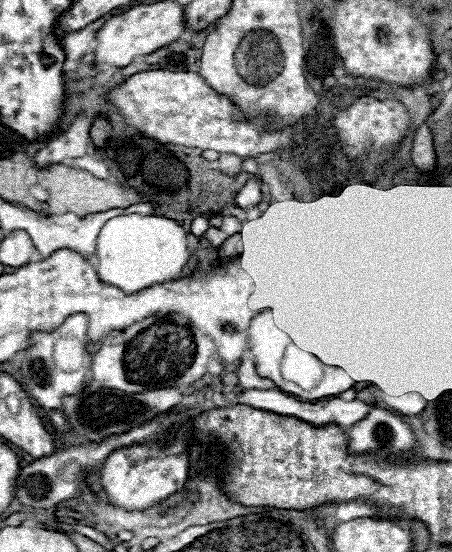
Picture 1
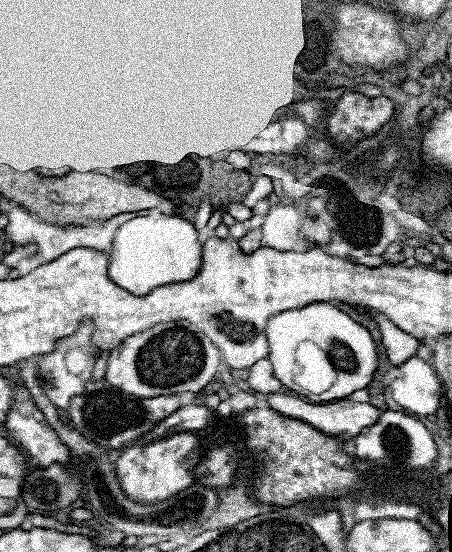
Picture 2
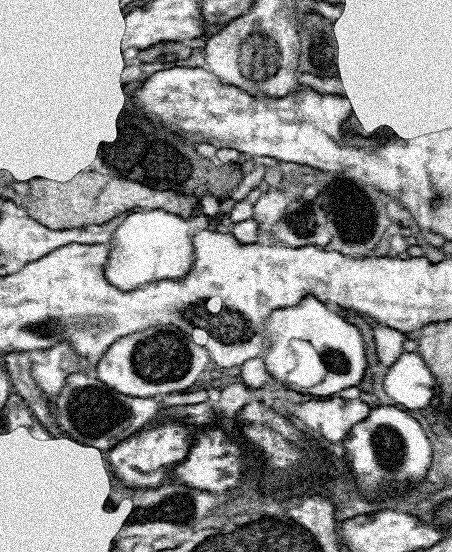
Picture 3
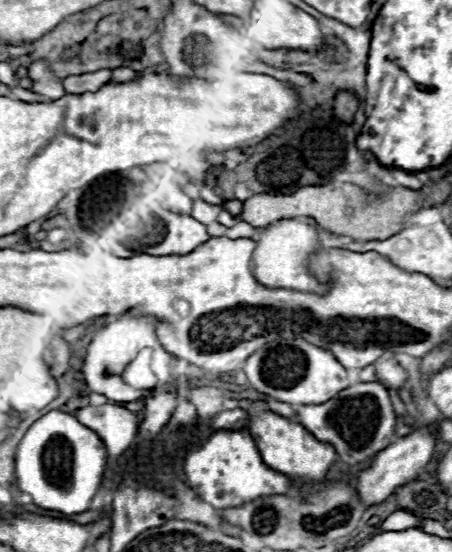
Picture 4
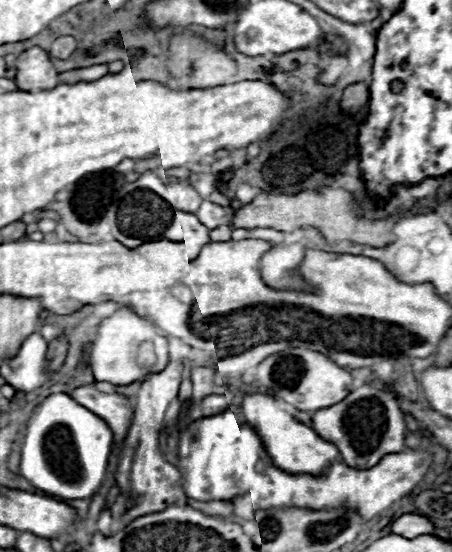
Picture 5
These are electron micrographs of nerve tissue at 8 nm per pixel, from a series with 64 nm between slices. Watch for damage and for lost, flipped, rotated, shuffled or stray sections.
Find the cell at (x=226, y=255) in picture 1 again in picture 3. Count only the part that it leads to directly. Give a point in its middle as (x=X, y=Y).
(x=248, y=232)

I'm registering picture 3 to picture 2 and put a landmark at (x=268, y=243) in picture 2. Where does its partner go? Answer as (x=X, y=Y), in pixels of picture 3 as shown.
(x=258, y=240)

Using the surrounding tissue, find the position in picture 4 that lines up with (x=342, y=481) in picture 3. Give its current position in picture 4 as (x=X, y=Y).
(x=105, y=487)

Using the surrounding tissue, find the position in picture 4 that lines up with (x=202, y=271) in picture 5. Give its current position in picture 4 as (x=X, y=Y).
(x=195, y=267)

